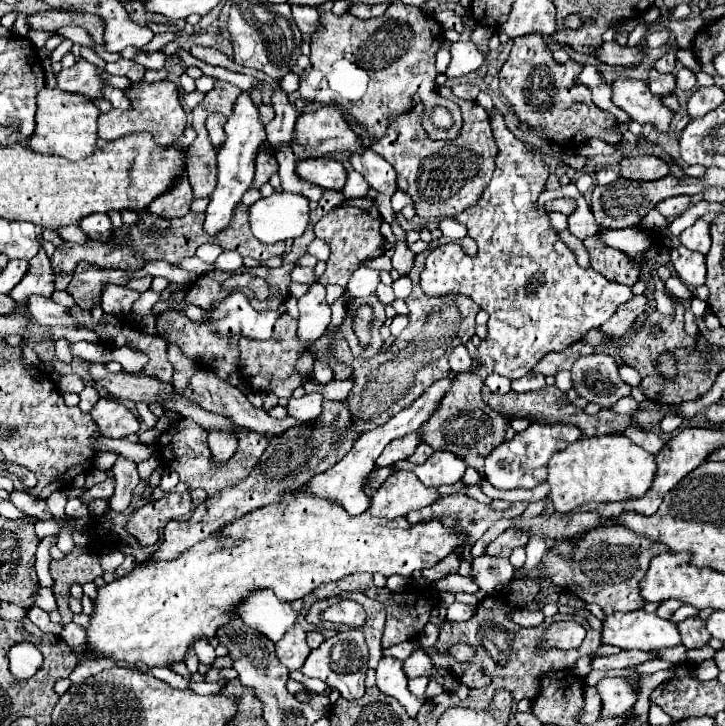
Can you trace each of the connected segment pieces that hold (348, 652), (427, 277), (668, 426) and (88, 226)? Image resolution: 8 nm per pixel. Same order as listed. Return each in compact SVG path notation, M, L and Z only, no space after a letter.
M342 631L330 639L324 641L324 645L320 645L318 649L314 649L306 663L304 669L300 669L306 677L316 677L322 679L328 687L338 689L342 693L344 699L360 699L366 691L364 679L366 679L366 671L368 671L368 645L364 641L362 631Z
M496 109L492 111L492 133L498 147L494 177L488 189L484 189L480 201L454 217L458 223L468 227L468 235L474 237L474 241L478 243L478 253L470 257L457 244L438 245L426 257L426 269L422 273L420 287L430 297L468 295L490 315L486 323L488 337L478 345L478 355L468 369L470 373L476 373L480 379L486 379L492 373L504 375L508 379L520 379L544 355L552 351L564 351L572 343L580 341L586 331L604 325L614 315L618 305L630 301L634 293L630 287L610 283L594 269L582 269L576 263L576 255L572 253L572 249L558 237L558 231L550 225L548 213L538 211L538 197L546 189L546 181L550 175L542 153L536 151L532 145L520 141L512 131L508 131L502 113Z
M671 410L660 422L660 428L666 433L672 433L680 428L683 418Z
M104 213L104 215L92 215L92 217L86 217L82 223L80 223L82 231L96 239L96 241L102 241L102 243L108 243L112 239L112 221L110 217Z

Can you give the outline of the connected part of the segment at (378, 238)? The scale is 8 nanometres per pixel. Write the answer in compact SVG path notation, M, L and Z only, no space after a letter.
M354 197L354 199L344 199L342 205L332 209L328 215L324 215L318 225L314 227L316 237L326 239L330 243L330 259L326 261L326 271L316 279L320 285L346 285L350 275L362 265L368 263L386 251L386 239L380 233L382 217L380 211L374 203L374 199L368 197Z

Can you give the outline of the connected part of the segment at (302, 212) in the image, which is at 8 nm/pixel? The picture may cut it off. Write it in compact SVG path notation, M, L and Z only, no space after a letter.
M276 191L250 207L250 227L262 243L278 243L300 237L310 221L308 199Z

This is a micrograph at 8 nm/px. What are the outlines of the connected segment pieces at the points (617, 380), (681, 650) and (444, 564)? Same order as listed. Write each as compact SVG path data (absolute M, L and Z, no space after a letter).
M592 353L576 361L572 367L572 381L582 383L582 387L574 387L578 397L602 409L612 409L618 399L632 393L632 387L622 381L618 369L620 363L604 353Z
M682 644L674 648L665 648L654 652L658 653L660 659L673 664L680 664L686 661L686 651L686 647Z
M450 553L446 559L442 559L438 565L430 567L430 569L422 569L422 577L428 581L438 581L450 573L456 573L460 567L460 561L456 557L456 553Z

